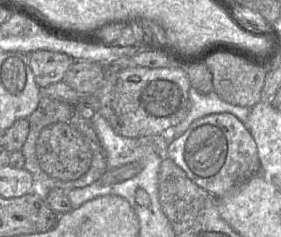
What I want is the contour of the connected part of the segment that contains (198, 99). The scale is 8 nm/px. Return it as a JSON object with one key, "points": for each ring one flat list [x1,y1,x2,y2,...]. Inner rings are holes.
{"points":[[192,86,189,89,189,101,190,107,186,117,170,130,175,137,184,134,194,121,207,115,230,113,246,125,250,113,250,108,229,104,214,91,202,94]]}

